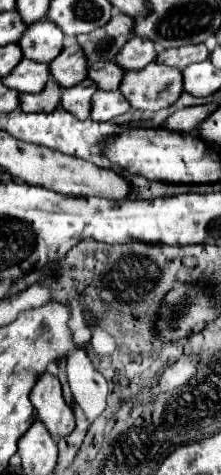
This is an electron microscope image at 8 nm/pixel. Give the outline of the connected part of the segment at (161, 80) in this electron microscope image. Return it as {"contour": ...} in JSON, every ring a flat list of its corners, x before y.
{"contour":[[151,62,149,66,145,66,145,70,125,72,125,82,121,82,119,90,135,110,161,110,173,106,183,94,183,74,177,68]]}

